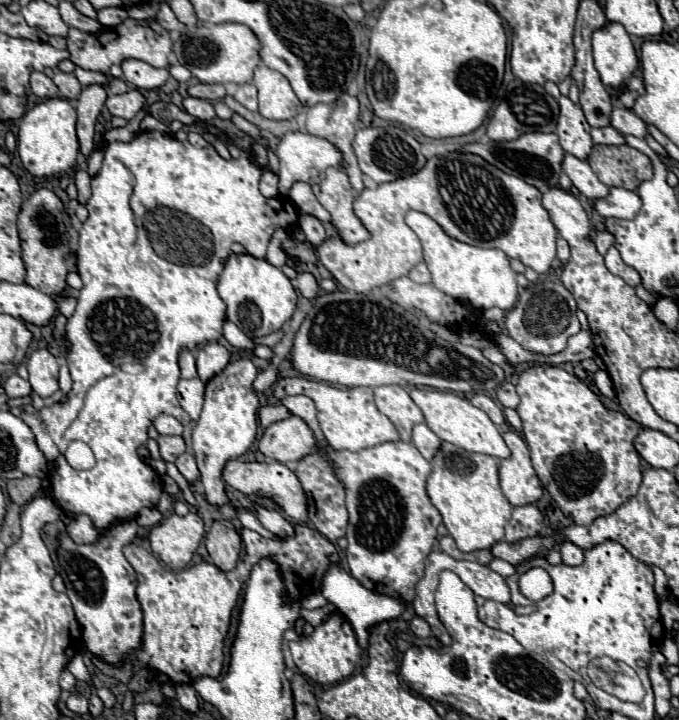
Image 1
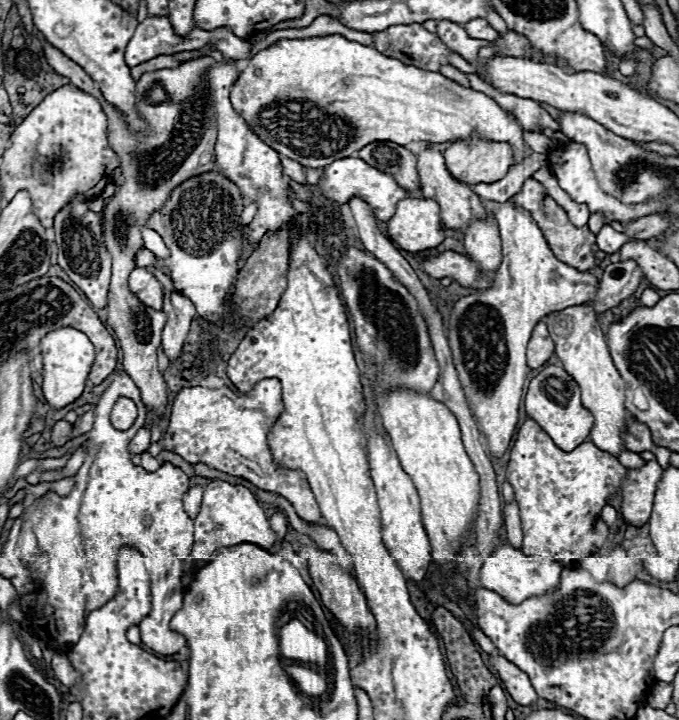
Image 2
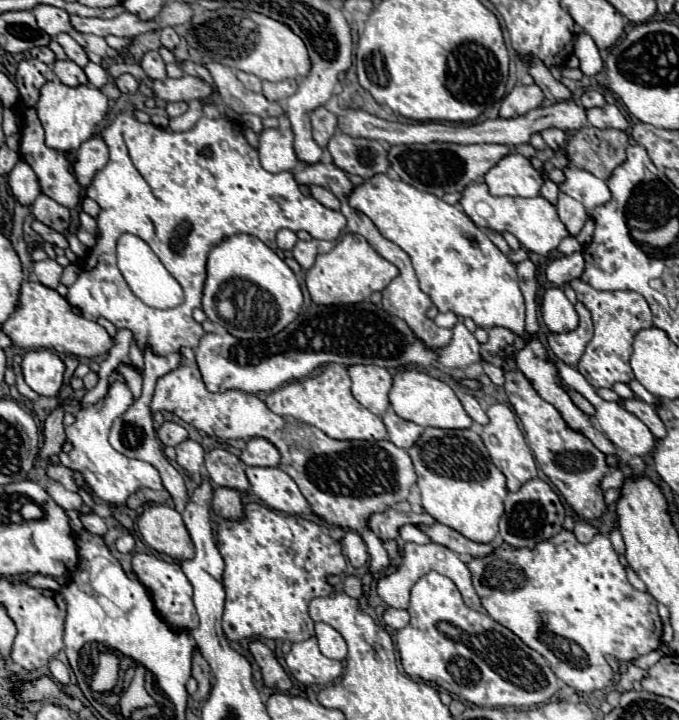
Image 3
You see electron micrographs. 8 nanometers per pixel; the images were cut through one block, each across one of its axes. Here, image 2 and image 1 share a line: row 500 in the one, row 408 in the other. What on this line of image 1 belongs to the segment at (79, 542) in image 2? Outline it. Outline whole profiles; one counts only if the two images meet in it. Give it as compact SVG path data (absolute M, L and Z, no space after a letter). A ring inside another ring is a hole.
M140 132L130 140L130 146L112 142L106 149L100 172L92 178L92 196L86 202L88 220L80 228L78 246L78 274L84 288L78 292L78 306L72 318L68 318L64 334L70 346L66 350L66 364L74 386L68 392L66 402L42 408L38 418L61 453L48 480L54 500L62 510L68 510L74 516L90 516L100 530L122 520L134 520L142 508L154 508L158 504L162 480L152 468L146 468L146 462L138 456L138 446L148 442L146 430L158 414L176 416L184 426L190 422L190 416L176 400L176 384L180 380L178 352L182 348L194 350L196 346L222 336L226 306L216 292L216 284L224 262L230 256L232 242L240 242L252 256L264 258L274 230L288 228L298 220L296 208L292 208L286 198L264 198L260 194L258 182L262 170L258 164L252 164L252 160L266 164L266 148L254 144L250 152L254 156L242 152L238 160L224 160L212 146L194 148L190 142L180 142L160 132ZM120 322L130 322L130 350L134 350L134 354L138 354L136 350L148 350L144 352L142 372L130 372L130 369L124 372L116 366L116 328ZM72 440L82 440L92 452L98 453L94 468L74 470L64 460L63 454Z

